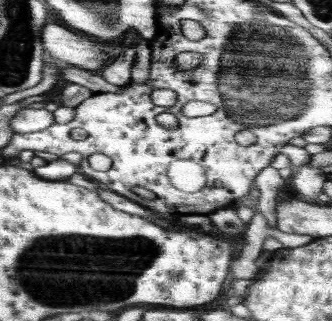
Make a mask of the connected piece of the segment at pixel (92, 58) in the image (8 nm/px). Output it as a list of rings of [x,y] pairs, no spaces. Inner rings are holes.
[[[62,22],[43,26],[43,48],[51,57],[91,71],[99,69],[106,62],[105,57],[110,57],[107,56],[107,47],[111,46],[93,39],[83,33],[73,33]]]

